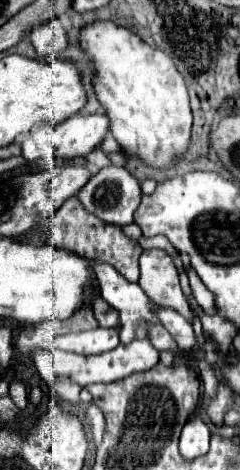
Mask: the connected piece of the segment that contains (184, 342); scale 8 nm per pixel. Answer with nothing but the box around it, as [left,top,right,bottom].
[157,308,197,350]

